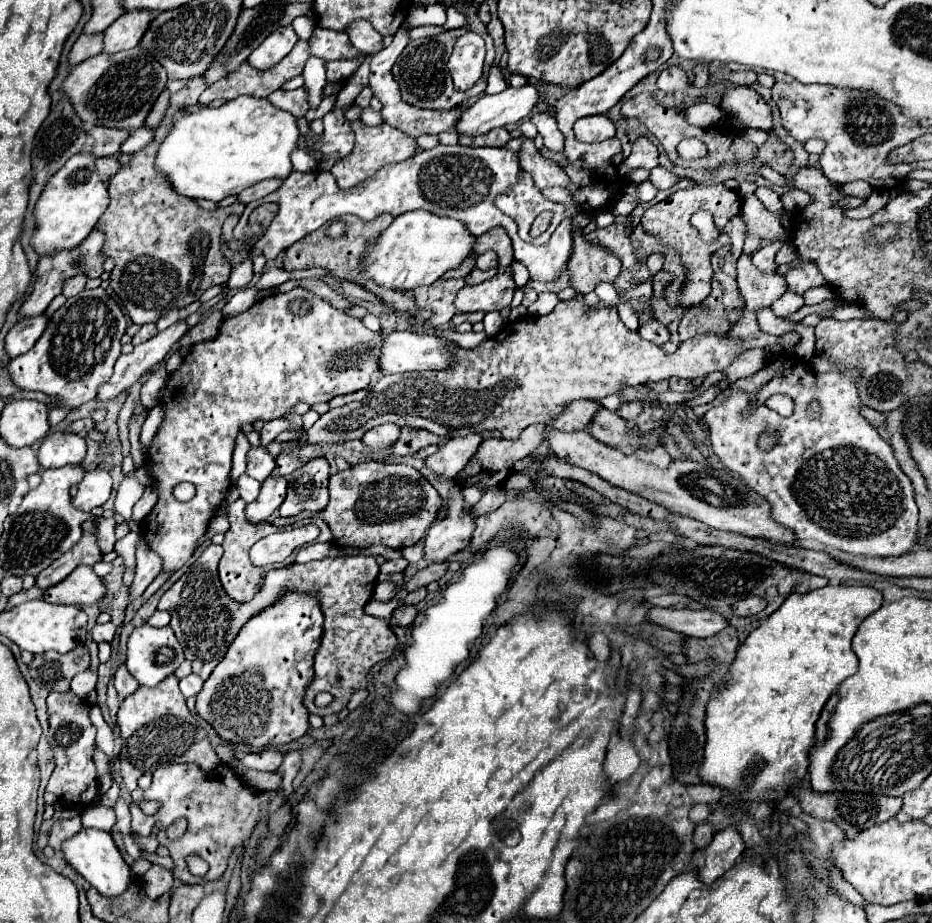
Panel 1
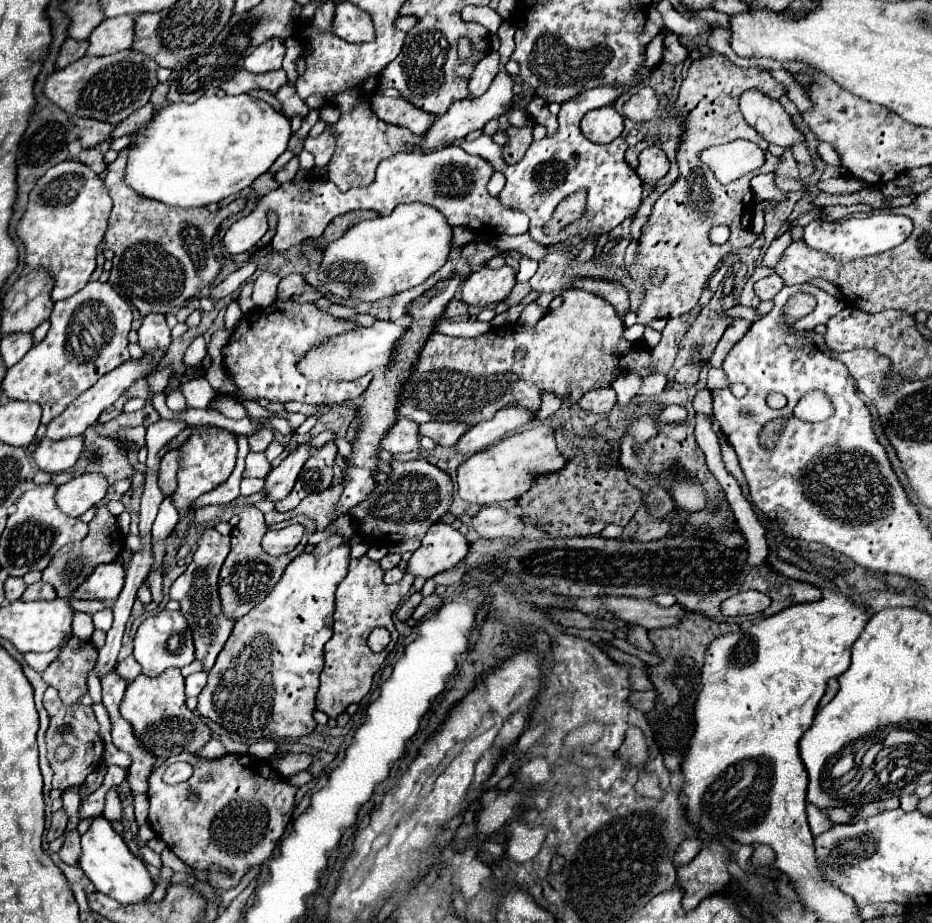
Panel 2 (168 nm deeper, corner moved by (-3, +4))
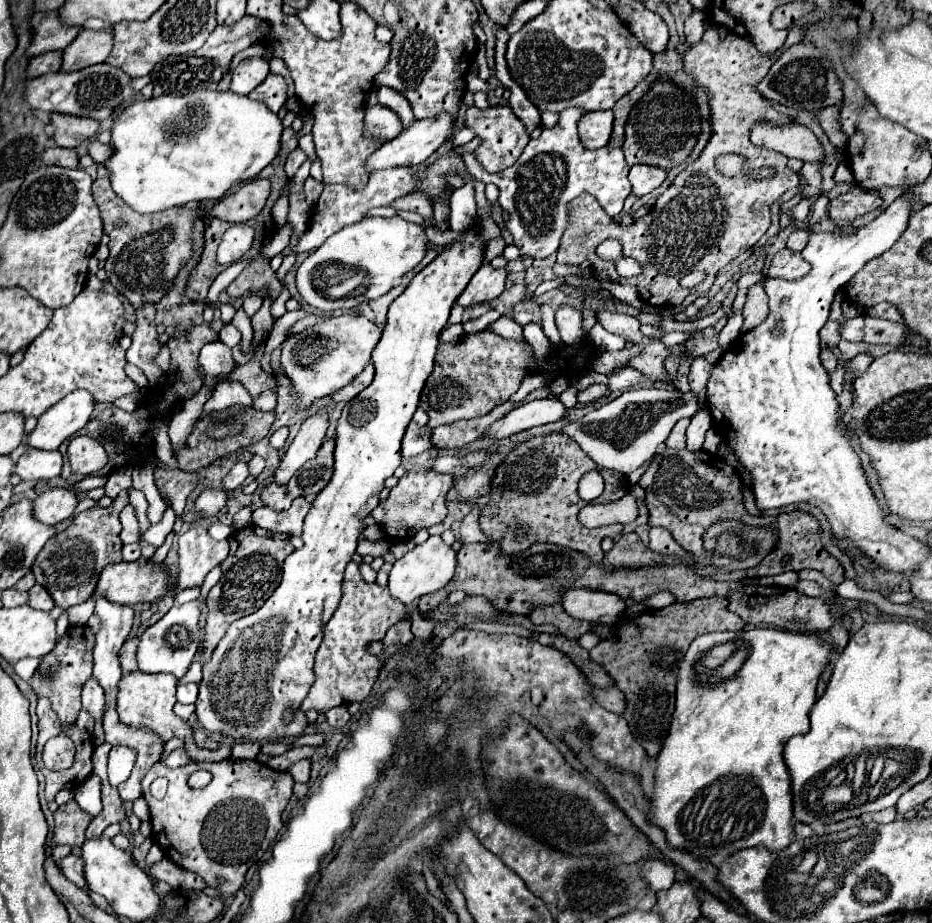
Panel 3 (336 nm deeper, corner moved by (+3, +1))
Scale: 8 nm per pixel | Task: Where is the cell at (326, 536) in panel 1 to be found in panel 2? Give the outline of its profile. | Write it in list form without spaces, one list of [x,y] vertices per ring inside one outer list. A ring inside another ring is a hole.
[[[248,507],[240,513],[240,523],[232,529],[232,551],[228,553],[220,577],[218,577],[218,593],[220,593],[220,603],[222,603],[222,613],[224,617],[232,617],[232,621],[238,621],[240,617],[244,617],[250,609],[254,609],[258,603],[262,603],[266,599],[266,595],[272,591],[272,587],[278,583],[278,579],[282,577],[286,565],[304,552],[304,547],[308,544],[308,537],[316,532],[316,527],[311,519],[303,516],[277,523],[272,526],[264,523],[264,515],[260,509],[256,507]],[[290,524],[302,524],[305,527],[305,533],[301,542],[293,551],[288,554],[280,555],[280,557],[270,557],[264,553],[260,541],[264,537],[264,533],[270,529],[281,529]]]

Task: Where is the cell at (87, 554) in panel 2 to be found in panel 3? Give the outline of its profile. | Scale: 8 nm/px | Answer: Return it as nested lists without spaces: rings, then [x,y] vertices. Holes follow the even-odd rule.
[[[124,490],[114,500],[112,506],[108,508],[94,506],[78,514],[72,520],[72,524],[64,532],[58,532],[58,536],[50,538],[42,548],[42,552],[36,556],[36,562],[32,564],[32,572],[36,576],[36,582],[50,592],[56,606],[66,610],[74,604],[82,604],[84,600],[88,600],[96,588],[100,570],[106,564],[120,562],[122,542],[118,536],[120,534],[118,514],[126,504],[128,504],[128,492]]]

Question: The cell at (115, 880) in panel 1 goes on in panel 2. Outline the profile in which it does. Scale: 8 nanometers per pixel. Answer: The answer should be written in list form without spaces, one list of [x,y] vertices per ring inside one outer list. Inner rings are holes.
[[[94,817],[90,829],[82,835],[82,857],[80,857],[78,865],[88,875],[88,879],[92,881],[96,891],[100,891],[124,905],[146,901],[150,897],[150,893],[154,891],[152,877],[150,877],[146,865],[142,863],[142,859],[138,859],[128,849],[122,835],[118,835],[114,831],[114,827],[110,825],[110,821],[106,821],[104,817]]]

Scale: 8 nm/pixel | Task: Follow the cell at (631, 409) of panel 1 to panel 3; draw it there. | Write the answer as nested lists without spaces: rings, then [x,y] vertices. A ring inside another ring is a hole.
[[[690,418],[678,420],[678,424],[672,428],[672,432],[670,432],[668,440],[666,440],[668,448],[684,448],[686,446],[686,436],[684,434],[686,434],[688,424],[690,424]]]

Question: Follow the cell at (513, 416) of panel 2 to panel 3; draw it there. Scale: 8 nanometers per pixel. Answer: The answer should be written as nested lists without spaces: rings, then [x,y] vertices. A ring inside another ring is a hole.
[[[542,398],[542,400],[532,400],[524,402],[516,410],[512,410],[508,416],[502,420],[496,420],[484,434],[484,438],[490,440],[500,440],[500,438],[510,438],[512,434],[518,434],[522,430],[540,426],[540,424],[550,424],[558,422],[564,416],[566,408],[560,400],[552,398]]]

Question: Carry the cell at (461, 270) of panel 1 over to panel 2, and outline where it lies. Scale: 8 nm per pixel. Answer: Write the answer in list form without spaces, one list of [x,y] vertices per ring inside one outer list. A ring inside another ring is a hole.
[[[468,243],[462,247],[462,257],[468,261],[468,265],[484,265],[486,261],[490,261],[492,257],[496,257],[500,253],[498,247],[490,245],[490,243]]]

